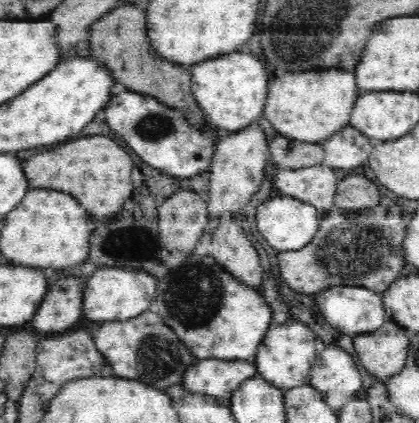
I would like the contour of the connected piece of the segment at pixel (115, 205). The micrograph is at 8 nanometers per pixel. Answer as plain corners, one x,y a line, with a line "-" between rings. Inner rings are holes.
86,136
64,146
58,146
50,152
42,152
32,156
24,174
28,178
28,186
32,188
52,188
60,192
72,194
88,212
96,216
108,216
122,208
126,198
132,194
132,158
130,154
118,146
112,138
106,136

